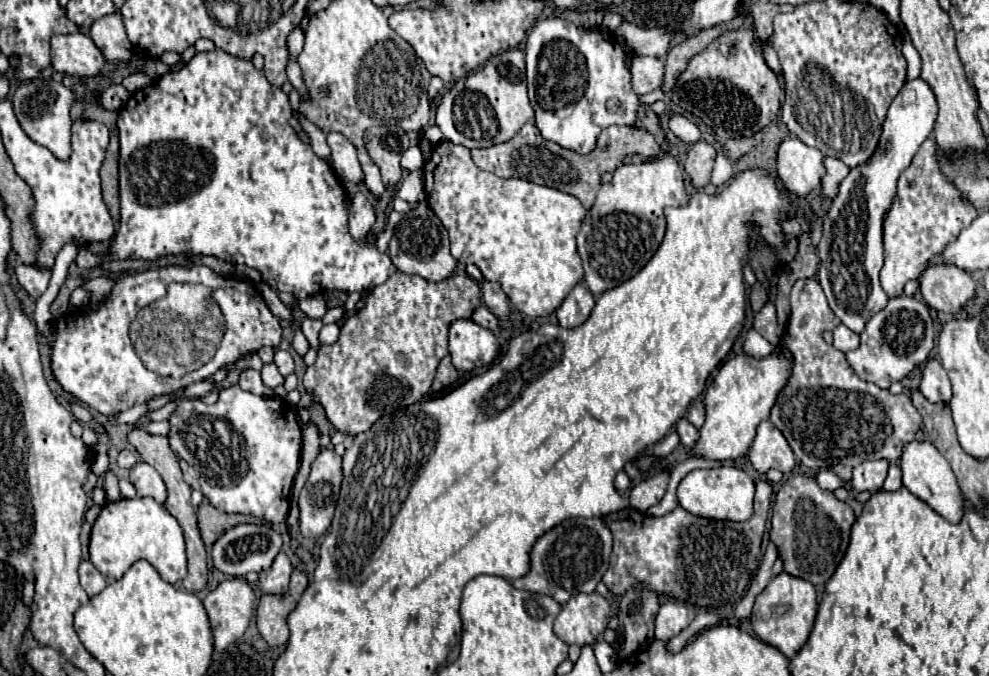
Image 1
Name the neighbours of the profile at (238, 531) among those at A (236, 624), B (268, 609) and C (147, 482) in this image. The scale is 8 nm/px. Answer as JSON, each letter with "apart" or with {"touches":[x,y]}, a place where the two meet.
{"A":{"touches":[235,577]},"B":"apart","C":"apart"}

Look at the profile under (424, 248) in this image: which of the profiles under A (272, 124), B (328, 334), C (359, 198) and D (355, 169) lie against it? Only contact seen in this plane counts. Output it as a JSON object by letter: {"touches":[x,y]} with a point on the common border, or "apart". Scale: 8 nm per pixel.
{"A":{"touches":[391,260]},"B":"apart","C":"apart","D":"apart"}

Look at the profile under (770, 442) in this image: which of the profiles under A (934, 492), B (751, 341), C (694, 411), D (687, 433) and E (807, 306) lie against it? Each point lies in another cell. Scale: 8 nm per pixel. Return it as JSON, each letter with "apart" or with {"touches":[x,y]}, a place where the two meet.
{"A":"apart","B":"apart","C":"apart","D":"apart","E":{"touches":[784,438]}}

